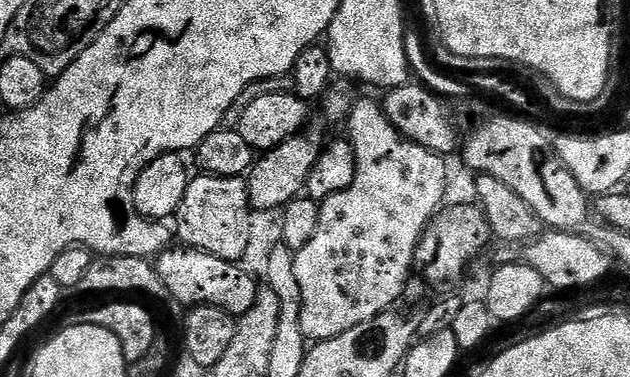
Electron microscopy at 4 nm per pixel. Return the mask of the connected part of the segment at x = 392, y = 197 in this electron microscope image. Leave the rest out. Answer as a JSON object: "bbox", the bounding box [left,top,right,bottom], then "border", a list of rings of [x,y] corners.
{"bbox":[293,98,449,341],"border":[[[358,98],[353,104],[353,112],[349,114],[348,127],[347,142],[351,144],[355,153],[355,181],[351,181],[351,185],[347,189],[320,200],[321,217],[317,223],[317,229],[311,237],[311,241],[307,241],[307,245],[303,245],[303,249],[299,249],[293,256],[295,277],[299,277],[299,293],[301,294],[299,321],[306,340],[309,341],[339,337],[339,333],[347,333],[347,329],[355,329],[355,325],[363,325],[367,321],[371,321],[376,315],[381,315],[384,311],[390,310],[394,306],[393,302],[396,299],[400,300],[404,296],[407,290],[405,282],[409,279],[409,270],[414,270],[415,267],[417,243],[425,234],[425,228],[428,227],[434,215],[442,210],[443,204],[446,202],[446,200],[444,201],[445,186],[449,183],[449,171],[445,168],[446,160],[433,151],[423,149],[407,136],[399,134],[395,129],[395,125],[391,125],[391,121],[385,116],[385,108],[378,100],[376,103],[373,99]]]}

